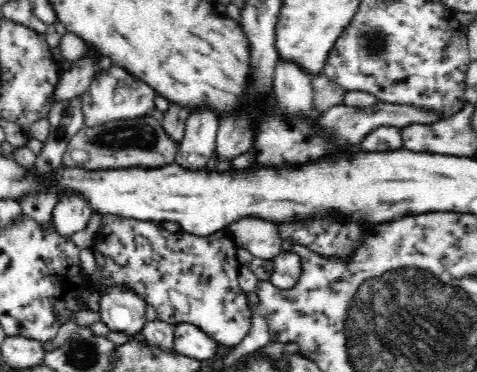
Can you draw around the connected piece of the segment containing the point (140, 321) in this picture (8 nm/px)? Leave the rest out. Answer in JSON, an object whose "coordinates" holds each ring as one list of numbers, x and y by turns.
{"coordinates":[[108,288,99,301,99,315,112,332,134,337,146,327,146,302,140,296,120,288]]}

